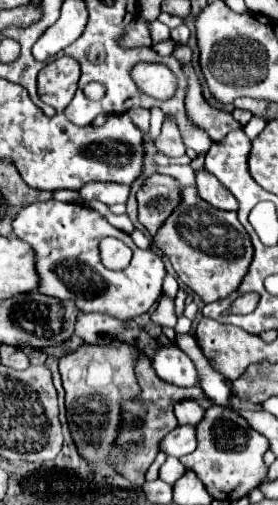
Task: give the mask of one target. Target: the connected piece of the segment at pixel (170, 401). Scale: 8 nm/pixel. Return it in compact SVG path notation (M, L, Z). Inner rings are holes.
M141 353L141 359L137 361L137 379L141 385L141 395L137 397L137 401L129 401L125 403L125 423L121 427L121 437L119 437L119 445L125 447L125 455L115 455L119 461L115 463L115 469L125 475L127 479L133 479L133 483L143 483L145 481L145 471L149 467L149 463L153 463L153 459L159 453L159 443L161 439L173 431L175 427L175 415L173 415L173 405L181 399L195 399L201 407L209 407L213 405L209 399L205 399L203 391L197 391L197 387L173 387L171 383L165 383L161 377L157 377L157 373L151 367L151 361L147 355Z

